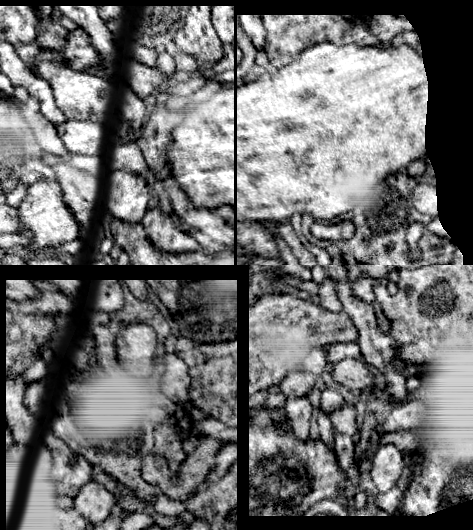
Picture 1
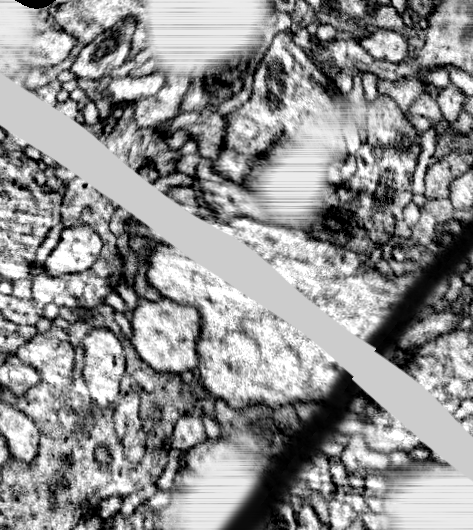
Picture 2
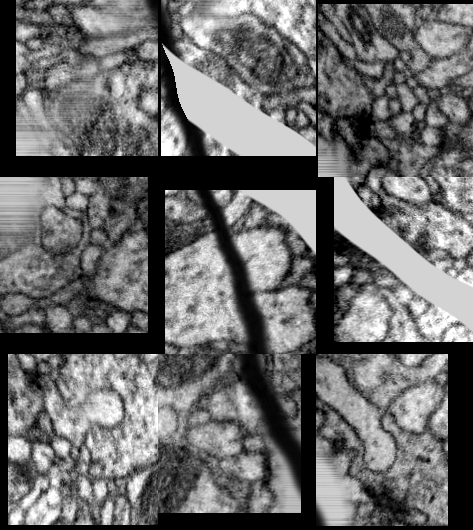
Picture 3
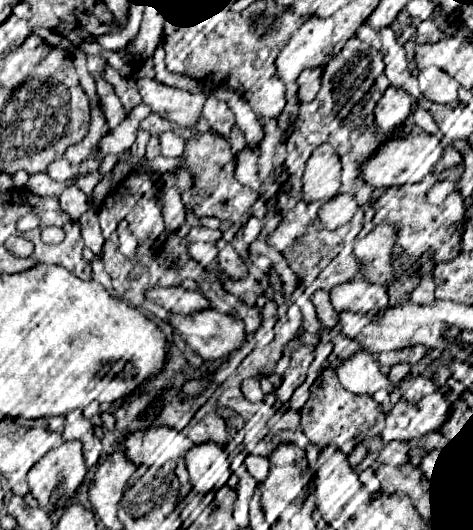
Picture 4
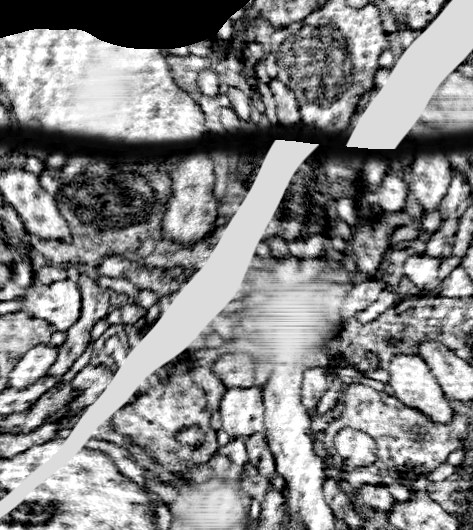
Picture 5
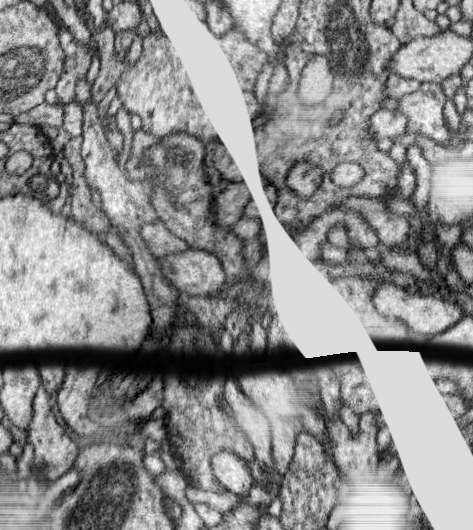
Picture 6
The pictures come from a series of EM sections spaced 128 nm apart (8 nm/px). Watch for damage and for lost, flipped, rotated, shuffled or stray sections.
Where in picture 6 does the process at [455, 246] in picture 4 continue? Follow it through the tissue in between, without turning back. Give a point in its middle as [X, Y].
[425, 108]

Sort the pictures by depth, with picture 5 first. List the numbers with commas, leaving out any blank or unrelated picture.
5, 4, 6, 1, 2, 3

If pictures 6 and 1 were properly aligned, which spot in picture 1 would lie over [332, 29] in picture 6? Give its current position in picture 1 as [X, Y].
[143, 448]

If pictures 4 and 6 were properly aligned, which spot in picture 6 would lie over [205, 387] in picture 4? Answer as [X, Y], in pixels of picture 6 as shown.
[177, 334]

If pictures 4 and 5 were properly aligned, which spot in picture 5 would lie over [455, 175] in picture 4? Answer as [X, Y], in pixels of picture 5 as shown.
[437, 458]

